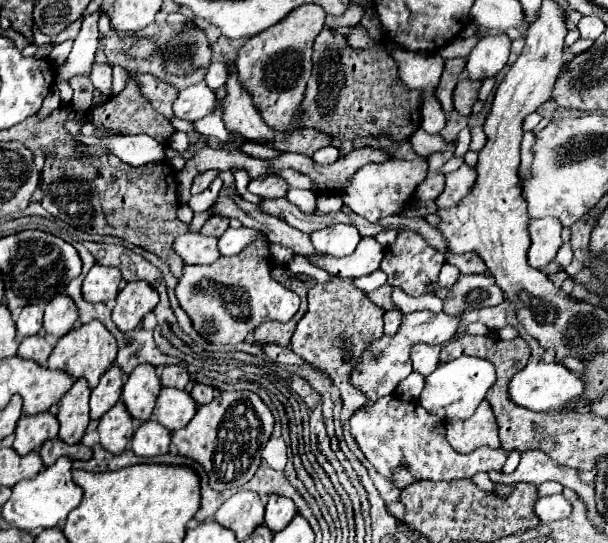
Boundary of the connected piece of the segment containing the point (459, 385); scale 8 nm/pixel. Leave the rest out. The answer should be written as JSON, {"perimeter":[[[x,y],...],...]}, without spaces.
{"perimeter":[[[460,356],[456,360],[450,360],[446,364],[438,364],[438,368],[426,378],[426,386],[420,396],[420,404],[432,412],[434,416],[446,418],[468,418],[476,410],[476,406],[484,400],[488,388],[496,380],[496,370],[488,360],[472,358],[472,356]]]}

